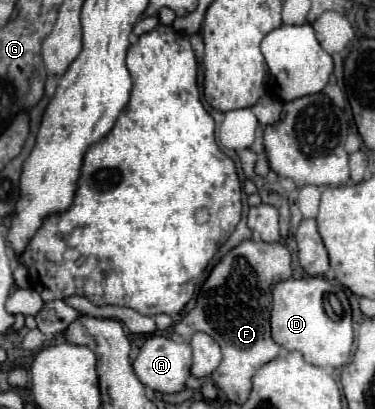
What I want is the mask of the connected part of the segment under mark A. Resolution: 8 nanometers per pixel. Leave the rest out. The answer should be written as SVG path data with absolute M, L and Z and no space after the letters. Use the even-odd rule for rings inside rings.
M162 335L144 341L134 361L134 373L146 387L160 393L178 393L190 377L192 353L188 343L176 343Z

